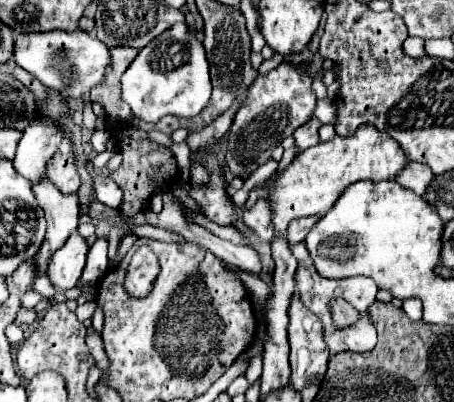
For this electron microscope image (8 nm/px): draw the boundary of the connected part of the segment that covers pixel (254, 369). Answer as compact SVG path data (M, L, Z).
M262 353L256 355L249 363L245 373L250 385L258 380L262 374Z

